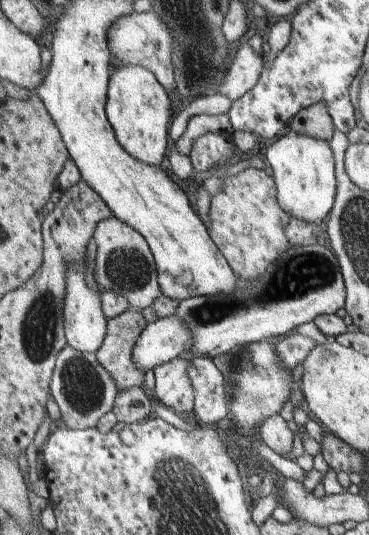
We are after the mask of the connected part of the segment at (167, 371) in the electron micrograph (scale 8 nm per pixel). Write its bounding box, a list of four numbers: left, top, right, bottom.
[153,356,195,414]

